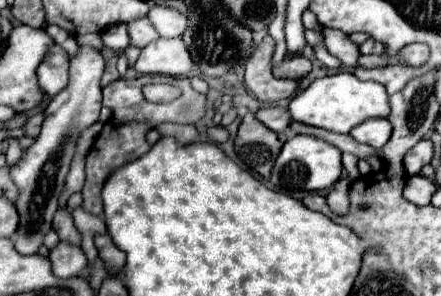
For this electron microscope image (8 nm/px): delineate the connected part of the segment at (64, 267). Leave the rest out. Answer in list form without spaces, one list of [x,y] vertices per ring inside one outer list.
[[[59,243],[51,253],[49,261],[53,267],[53,273],[61,279],[77,277],[81,269],[87,265],[87,257],[83,255],[81,247],[73,247],[69,243]]]

